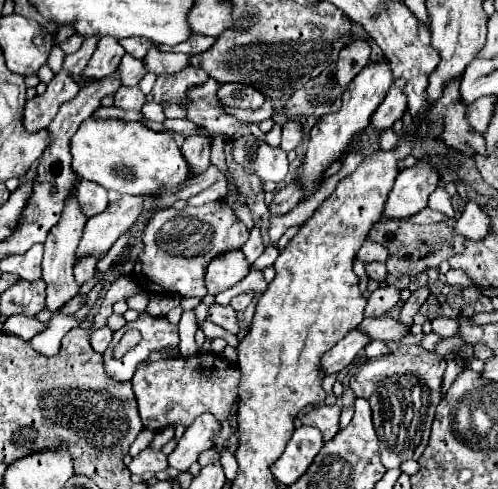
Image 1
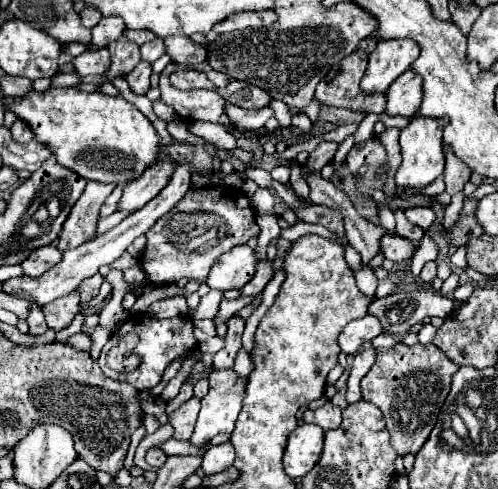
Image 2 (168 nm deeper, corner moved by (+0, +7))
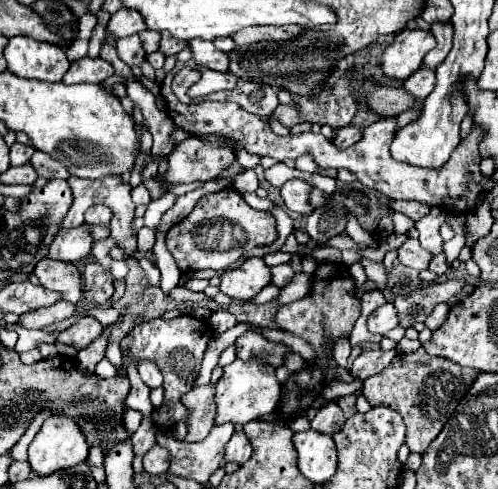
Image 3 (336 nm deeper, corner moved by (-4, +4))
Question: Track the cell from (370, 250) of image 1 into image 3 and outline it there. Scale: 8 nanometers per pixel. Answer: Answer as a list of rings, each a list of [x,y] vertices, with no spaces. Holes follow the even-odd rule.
[[[407,239],[401,247],[399,247],[399,263],[411,267],[411,269],[417,269],[417,271],[423,271],[427,269],[431,261],[431,253],[427,253],[417,239]]]

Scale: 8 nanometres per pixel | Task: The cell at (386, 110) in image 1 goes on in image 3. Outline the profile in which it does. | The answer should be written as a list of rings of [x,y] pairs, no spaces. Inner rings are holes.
[[[421,67],[417,69],[413,75],[409,75],[403,83],[405,91],[413,97],[413,111],[421,111],[421,105],[423,105],[423,99],[433,91],[435,87],[435,71],[433,69],[427,69],[427,67]]]

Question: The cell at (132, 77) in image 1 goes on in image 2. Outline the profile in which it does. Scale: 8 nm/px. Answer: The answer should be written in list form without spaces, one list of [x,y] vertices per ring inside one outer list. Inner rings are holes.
[[[153,38],[151,42],[143,44],[141,46],[141,58],[143,60],[149,60],[149,62],[155,62],[159,56],[165,54],[165,44],[161,38]]]

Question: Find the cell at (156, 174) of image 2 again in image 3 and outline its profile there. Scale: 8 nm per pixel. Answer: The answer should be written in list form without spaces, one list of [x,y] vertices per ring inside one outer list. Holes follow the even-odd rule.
[[[189,137],[173,147],[171,155],[167,155],[167,171],[157,175],[155,181],[165,191],[177,183],[211,181],[233,161],[235,155],[231,145],[213,145],[203,143],[197,137]]]

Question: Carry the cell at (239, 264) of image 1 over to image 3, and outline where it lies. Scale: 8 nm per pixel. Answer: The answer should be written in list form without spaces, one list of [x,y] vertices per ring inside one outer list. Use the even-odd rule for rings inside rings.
[[[249,257],[243,261],[241,267],[225,271],[221,275],[219,289],[221,293],[237,301],[249,301],[259,293],[259,289],[269,285],[269,281],[271,281],[271,273],[265,261],[261,257]]]

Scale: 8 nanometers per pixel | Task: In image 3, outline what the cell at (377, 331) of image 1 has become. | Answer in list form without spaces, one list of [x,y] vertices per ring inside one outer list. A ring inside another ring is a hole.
[[[445,281],[433,283],[431,287],[417,287],[413,293],[407,295],[397,295],[393,307],[397,307],[399,327],[409,329],[419,321],[423,323],[439,303],[447,303],[449,297],[459,293],[465,285],[465,281]]]

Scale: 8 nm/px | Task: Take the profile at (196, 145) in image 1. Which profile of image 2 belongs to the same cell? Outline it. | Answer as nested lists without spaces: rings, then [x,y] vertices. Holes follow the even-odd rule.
[[[177,164],[175,172],[173,172],[173,176],[171,176],[171,180],[169,180],[169,184],[157,194],[157,198],[153,198],[153,200],[151,200],[149,204],[145,204],[141,210],[137,210],[137,212],[133,212],[131,216],[127,216],[127,218],[125,218],[121,224],[117,224],[113,230],[109,230],[109,232],[105,232],[105,234],[93,238],[89,244],[83,244],[81,248],[73,248],[73,250],[65,252],[61,264],[53,266],[53,268],[51,268],[49,272],[45,272],[43,276],[39,276],[39,278],[19,276],[19,278],[5,280],[5,282],[3,282],[3,292],[11,294],[11,296],[17,296],[17,298],[25,298],[25,300],[35,302],[35,304],[39,304],[39,306],[45,306],[45,304],[49,304],[49,302],[53,302],[53,300],[57,300],[57,298],[61,298],[61,296],[67,296],[69,292],[73,292],[73,290],[79,288],[81,280],[85,280],[85,278],[97,274],[99,266],[111,264],[113,260],[117,260],[117,258],[127,250],[127,246],[129,246],[137,236],[145,234],[145,232],[157,222],[159,216],[163,216],[165,212],[169,212],[169,210],[187,194],[189,188],[191,188],[191,166],[189,166],[189,164]]]

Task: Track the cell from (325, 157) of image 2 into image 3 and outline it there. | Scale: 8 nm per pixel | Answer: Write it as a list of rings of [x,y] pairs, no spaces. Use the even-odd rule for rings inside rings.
[[[343,127],[339,129],[337,137],[333,139],[333,145],[335,147],[341,147],[341,149],[347,149],[351,145],[355,145],[359,139],[361,139],[361,129],[355,129],[355,127]]]

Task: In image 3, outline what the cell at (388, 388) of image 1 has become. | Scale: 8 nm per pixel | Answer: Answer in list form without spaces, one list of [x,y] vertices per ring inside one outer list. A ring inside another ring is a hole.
[[[419,347],[415,353],[399,353],[395,359],[377,375],[363,381],[363,395],[371,405],[383,405],[397,411],[407,427],[405,445],[411,453],[423,453],[429,443],[439,435],[441,427],[455,411],[471,387],[477,371],[471,367],[457,367],[457,363],[441,357],[433,357]]]

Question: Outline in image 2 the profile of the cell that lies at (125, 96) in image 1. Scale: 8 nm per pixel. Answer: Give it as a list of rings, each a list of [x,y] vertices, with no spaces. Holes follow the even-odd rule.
[[[141,62],[137,68],[127,76],[127,82],[135,94],[145,94],[149,88],[149,76],[151,76],[151,62]]]

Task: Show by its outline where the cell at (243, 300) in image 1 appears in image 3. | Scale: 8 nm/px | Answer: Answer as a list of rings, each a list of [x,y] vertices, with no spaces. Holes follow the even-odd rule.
[[[277,265],[277,267],[271,267],[271,285],[277,285],[277,287],[283,287],[291,281],[293,277],[293,269],[289,265]]]

